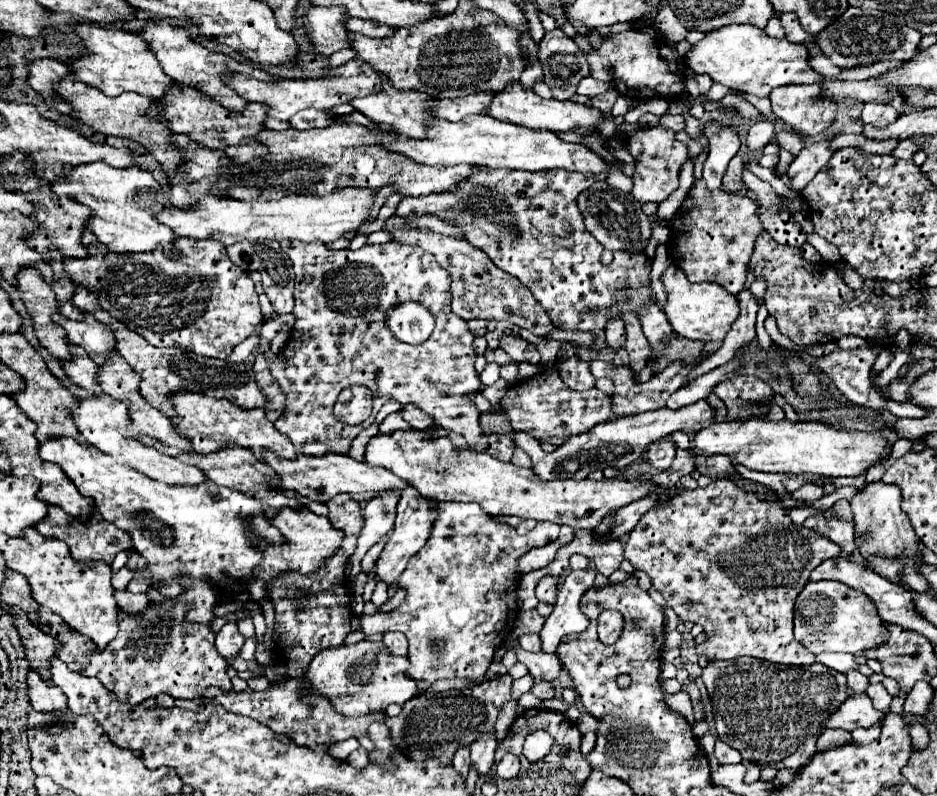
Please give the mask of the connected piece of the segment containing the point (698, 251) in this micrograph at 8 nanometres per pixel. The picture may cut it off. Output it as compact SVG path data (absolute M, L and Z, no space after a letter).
M702 178L694 180L686 200L668 220L672 228L670 236L670 258L680 270L686 272L690 282L716 282L728 292L738 294L746 284L748 260L754 250L754 242L760 234L762 224L756 216L758 202L730 194L724 190L710 192Z

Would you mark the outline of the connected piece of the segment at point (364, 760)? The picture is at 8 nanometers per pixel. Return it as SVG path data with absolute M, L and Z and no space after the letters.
M358 748L358 750L354 750L354 752L348 756L346 762L352 764L354 768L364 768L364 766L368 764L368 752L366 752L364 748Z

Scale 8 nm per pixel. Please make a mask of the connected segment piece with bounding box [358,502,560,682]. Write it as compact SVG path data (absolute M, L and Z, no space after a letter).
M438 502L436 522L432 524L428 542L410 558L400 586L408 590L406 602L388 614L360 614L360 626L366 636L400 630L408 638L408 676L414 680L436 682L440 678L480 678L492 664L494 652L504 644L514 628L518 614L516 602L516 560L530 548L546 546L559 537L560 526L552 522L538 522L532 532L520 536L514 526L504 520L484 514L476 502Z

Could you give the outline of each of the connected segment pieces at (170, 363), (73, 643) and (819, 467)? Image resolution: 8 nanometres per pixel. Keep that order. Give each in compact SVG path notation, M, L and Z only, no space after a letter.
M78 286L76 294L74 294L74 304L86 312L92 312L98 322L104 322L112 328L112 332L116 336L118 354L144 380L144 382L140 382L140 394L162 414L166 414L166 416L176 414L172 410L172 394L176 394L180 390L198 392L198 394L214 396L214 398L226 398L240 408L264 408L268 404L268 398L264 398L264 392L260 390L260 386L256 386L256 372L252 370L252 366L248 366L244 362L228 362L228 360L218 360L218 358L214 360L214 358L188 354L188 350L180 350L178 346L170 346L170 348L150 346L144 338L140 338L140 334L128 330L122 322L118 322L106 310L102 310L102 306L98 302L98 294L84 286Z
M150 606L144 616L136 618L120 612L120 632L106 650L98 650L90 638L80 636L66 622L56 622L56 614L48 608L40 608L40 628L62 642L62 650L58 650L56 656L66 662L66 666L78 674L96 676L118 696L120 702L140 704L144 698L166 692L172 698L186 698L204 704L208 702L208 698L204 698L204 690L212 686L230 690L232 682L226 676L228 662L224 662L214 646L214 632L210 626L186 622L186 610L188 608L184 606L174 606L170 610L154 610Z
M750 418L748 422L714 422L710 428L694 434L694 448L702 454L726 454L736 464L758 472L790 472L820 476L858 476L862 470L886 458L890 444L874 432L838 430L820 422L770 422Z

